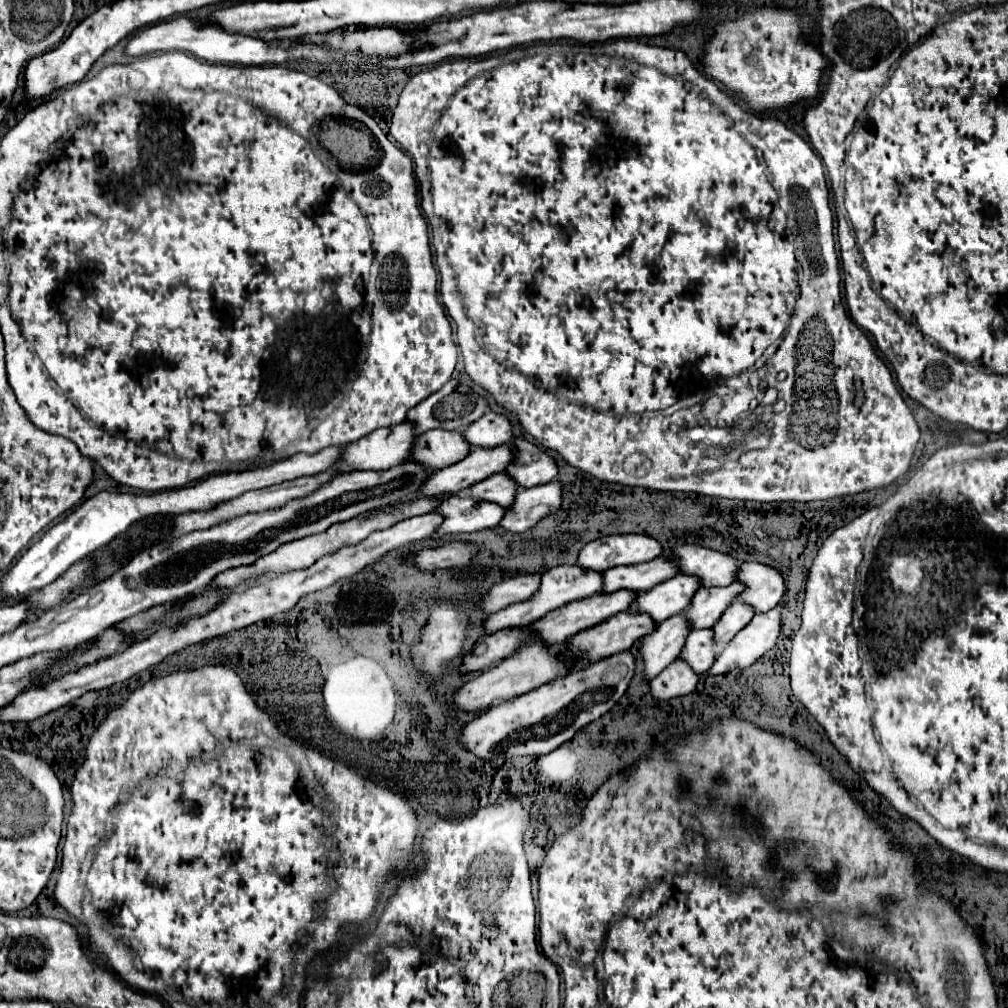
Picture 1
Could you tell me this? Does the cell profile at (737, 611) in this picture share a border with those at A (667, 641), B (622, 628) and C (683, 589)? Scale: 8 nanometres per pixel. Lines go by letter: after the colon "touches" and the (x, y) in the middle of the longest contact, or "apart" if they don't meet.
A: apart
B: apart
C: apart

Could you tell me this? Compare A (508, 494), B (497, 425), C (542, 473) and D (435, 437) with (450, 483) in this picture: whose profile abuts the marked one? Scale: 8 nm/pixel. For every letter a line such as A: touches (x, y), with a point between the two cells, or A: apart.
A: touches (485, 479)
B: touches (493, 447)
C: touches (514, 456)
D: touches (453, 463)

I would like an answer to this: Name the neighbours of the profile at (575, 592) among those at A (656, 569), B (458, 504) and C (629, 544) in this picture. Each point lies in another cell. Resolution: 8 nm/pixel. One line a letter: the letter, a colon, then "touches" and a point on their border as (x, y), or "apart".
A: touches (602, 580)
B: apart
C: touches (589, 568)

